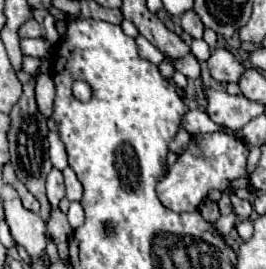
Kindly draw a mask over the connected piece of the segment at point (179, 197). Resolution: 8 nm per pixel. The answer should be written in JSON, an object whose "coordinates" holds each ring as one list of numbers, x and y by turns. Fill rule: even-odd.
{"coordinates":[[224,132,198,134,180,154,178,162,168,168,168,174,158,184,156,188,158,198,168,210,174,210,174,212,196,210,200,202,206,198,208,190,212,188,230,190,230,182,246,174,246,158,248,158,248,148,242,146,240,140]]}

